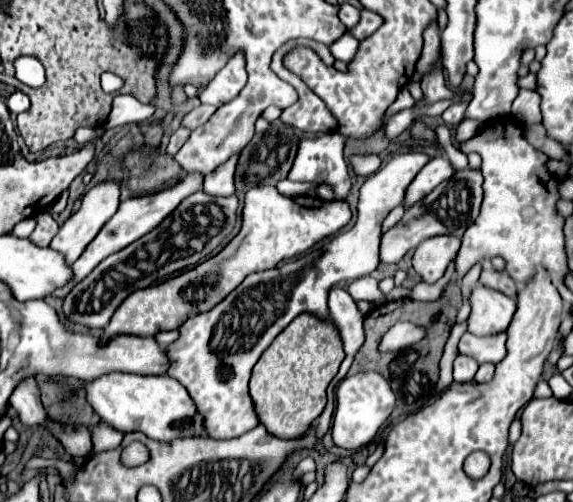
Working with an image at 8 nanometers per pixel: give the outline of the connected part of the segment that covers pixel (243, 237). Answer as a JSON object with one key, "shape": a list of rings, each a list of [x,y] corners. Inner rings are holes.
{"shape":[[[271,185],[249,189],[249,193],[245,193],[243,227],[239,235],[219,255],[203,261],[195,269],[171,277],[159,285],[151,285],[149,289],[131,293],[123,305],[117,307],[109,325],[103,329],[101,341],[105,343],[117,335],[155,337],[161,331],[179,329],[189,317],[213,309],[249,273],[273,269],[279,261],[291,259],[313,247],[323,237],[335,235],[349,221],[351,211],[347,201],[323,201],[309,195],[285,197]]]}

